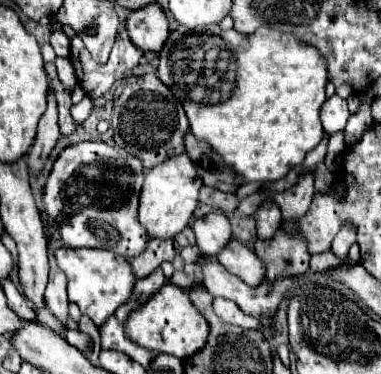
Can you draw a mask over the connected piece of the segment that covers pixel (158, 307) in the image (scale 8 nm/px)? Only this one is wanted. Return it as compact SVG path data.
M165 284L155 296L151 296L151 300L147 300L143 308L131 312L131 318L127 318L125 322L125 332L135 344L143 348L179 358L189 358L207 344L209 324L199 314L199 310L191 304L187 290L175 284Z

